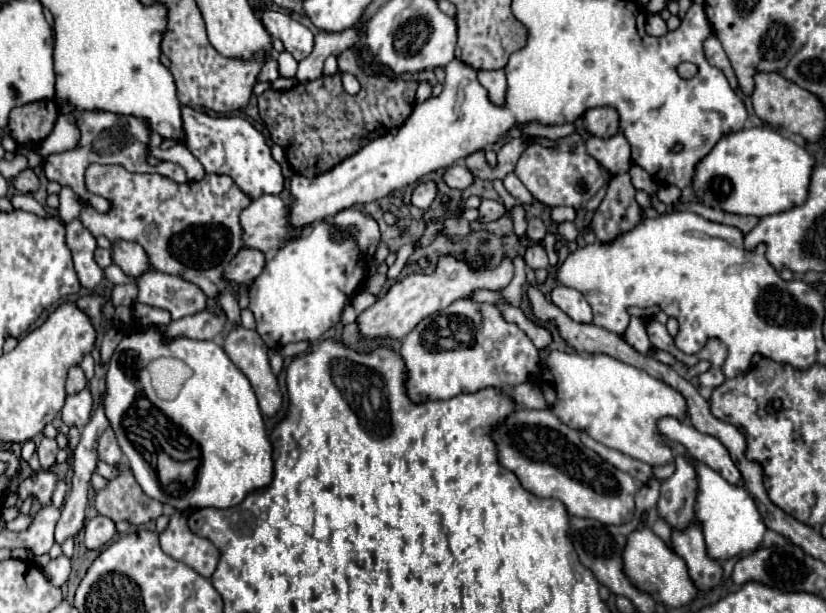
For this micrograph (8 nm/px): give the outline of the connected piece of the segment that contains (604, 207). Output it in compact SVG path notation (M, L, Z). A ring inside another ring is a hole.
M617 174L611 178L609 190L589 222L597 242L609 244L643 220L643 210L635 202L635 192L629 174Z

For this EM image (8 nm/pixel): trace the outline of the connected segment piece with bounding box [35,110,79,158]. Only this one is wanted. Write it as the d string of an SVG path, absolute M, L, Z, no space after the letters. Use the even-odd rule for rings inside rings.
M60 110L55 126L49 134L49 138L45 138L45 142L41 142L41 146L35 146L35 150L47 158L51 154L61 154L65 150L73 150L73 146L77 146L77 126L73 120L68 119Z

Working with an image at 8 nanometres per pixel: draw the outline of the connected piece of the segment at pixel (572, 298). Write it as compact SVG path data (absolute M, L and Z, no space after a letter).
M555 286L551 292L551 300L555 306L559 306L565 314L569 314L575 322L591 322L591 306L583 298L579 290L565 288L565 286Z

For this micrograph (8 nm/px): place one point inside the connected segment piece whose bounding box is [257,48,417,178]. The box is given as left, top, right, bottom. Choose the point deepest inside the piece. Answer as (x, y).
(318, 124)

